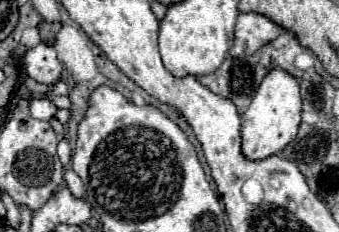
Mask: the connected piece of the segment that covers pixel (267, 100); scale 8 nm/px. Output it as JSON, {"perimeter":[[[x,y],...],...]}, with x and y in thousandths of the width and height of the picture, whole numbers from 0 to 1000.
{"perimeter":[[[802,297],[761,375],[732,478],[714,504],[714,668],[737,694],[767,694],[838,651],[838,634],[873,591],[885,539],[891,427],[879,349],[832,297]]]}

